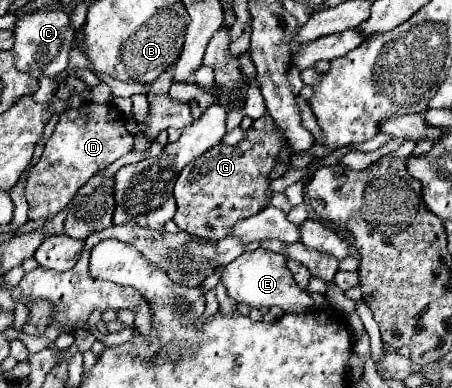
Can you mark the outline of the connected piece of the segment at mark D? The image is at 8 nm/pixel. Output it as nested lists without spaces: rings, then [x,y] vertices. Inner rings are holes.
[[[88,102],[80,108],[70,108],[60,114],[44,152],[26,178],[28,218],[52,218],[74,198],[78,188],[86,184],[96,172],[108,168],[112,162],[128,154],[134,146],[134,136],[126,130],[126,118],[114,104]]]

